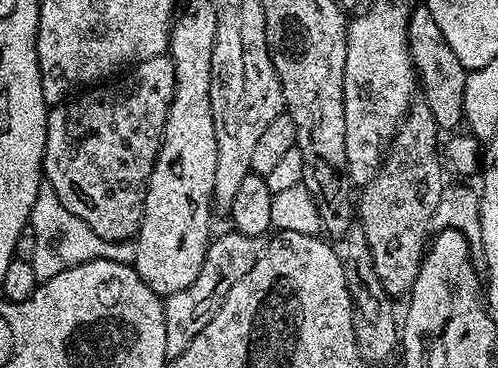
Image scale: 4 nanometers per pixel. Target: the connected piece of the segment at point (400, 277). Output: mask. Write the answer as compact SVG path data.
M422 103L409 105L408 112L400 122L396 136L392 138L384 160L380 163L379 173L374 179L370 179L368 185L363 186L361 193L364 194L358 197L358 223L364 228L366 243L370 243L370 255L374 255L374 271L378 271L382 287L386 287L388 296L393 299L399 299L400 296L403 298L412 292L412 285L416 282L420 265L424 261L426 242L430 237L428 228L433 228L436 208L446 188L446 165L442 160L440 136L442 137L442 130L436 124L434 115L430 115L430 107Z

